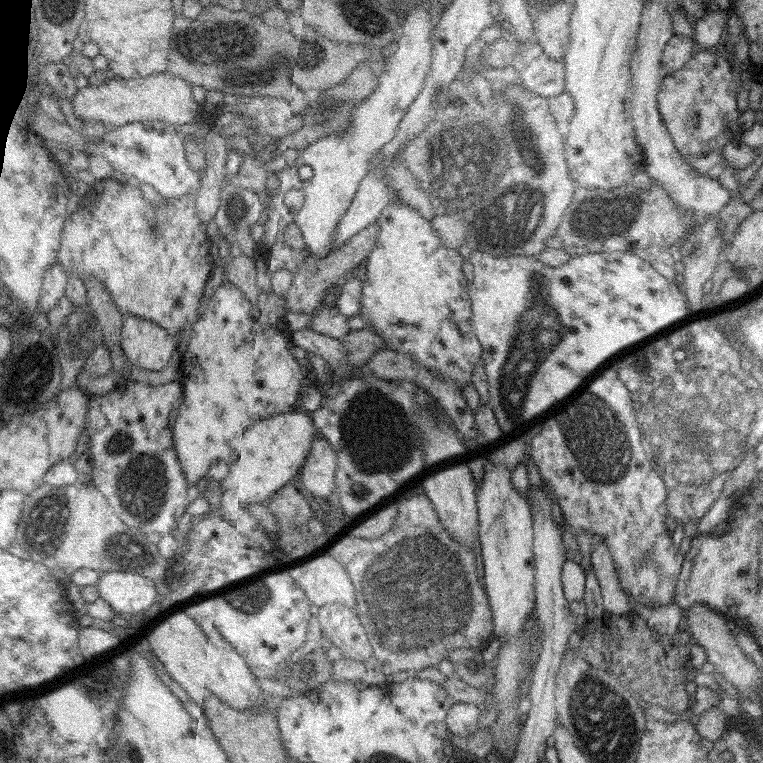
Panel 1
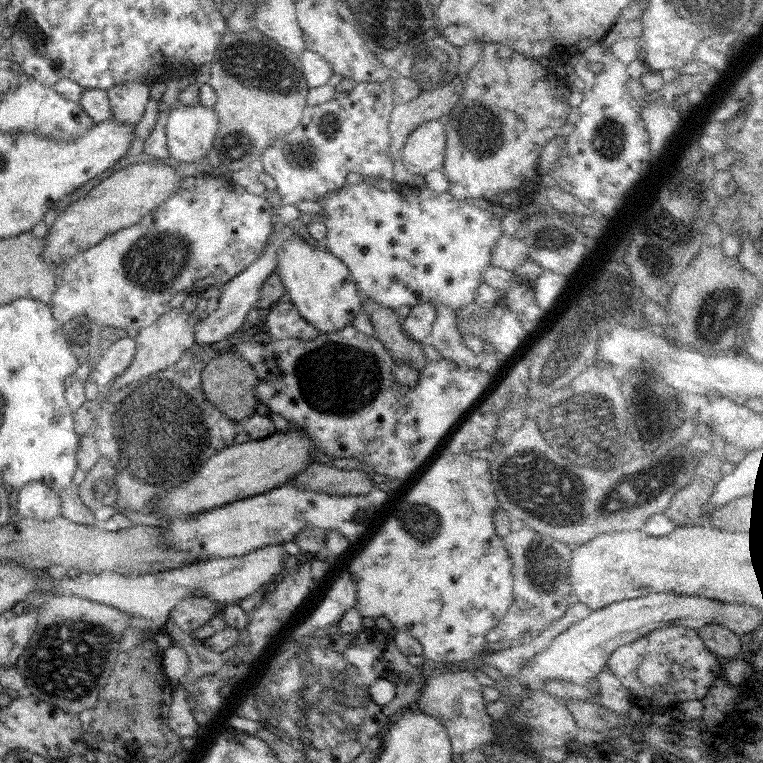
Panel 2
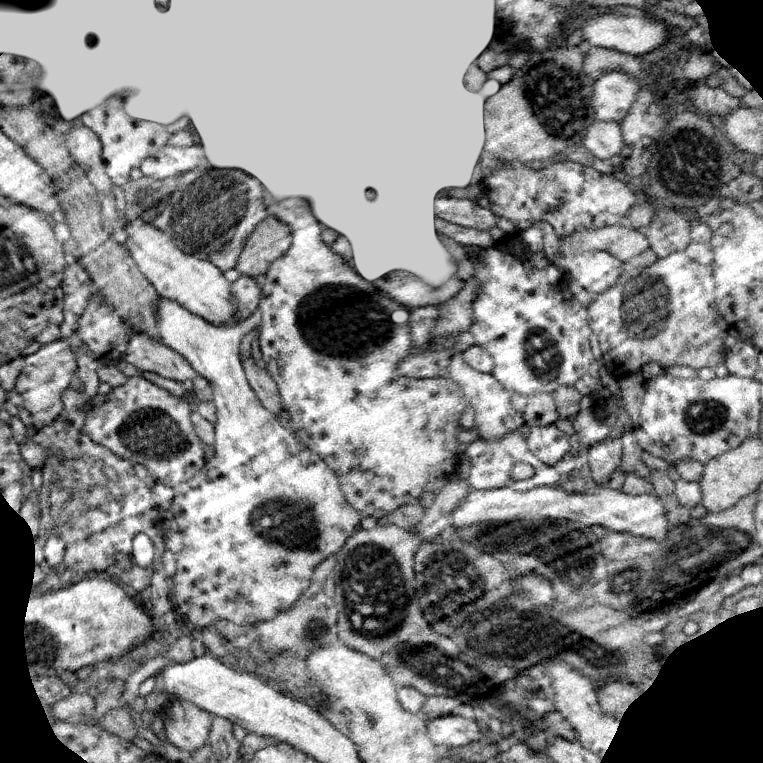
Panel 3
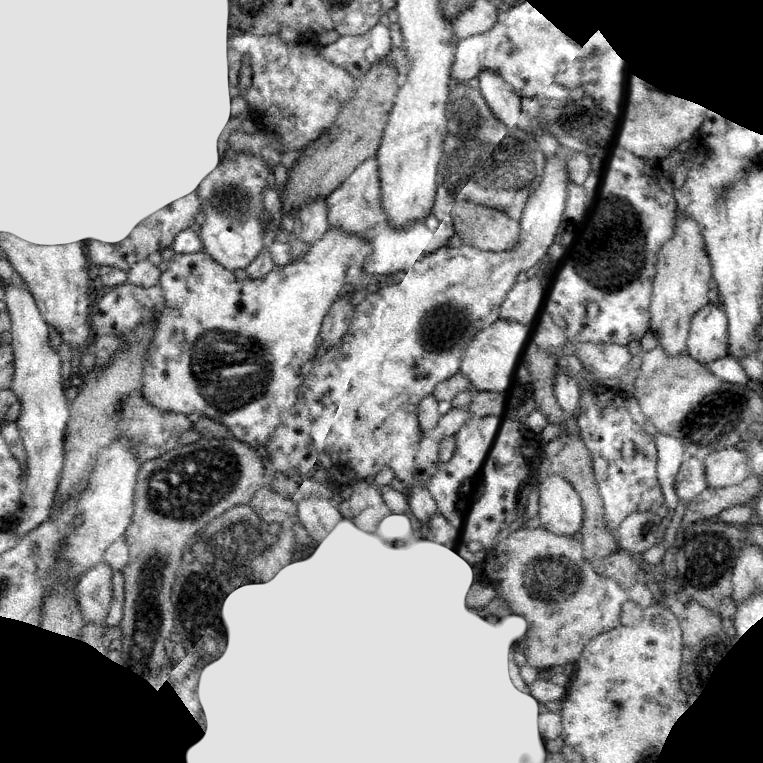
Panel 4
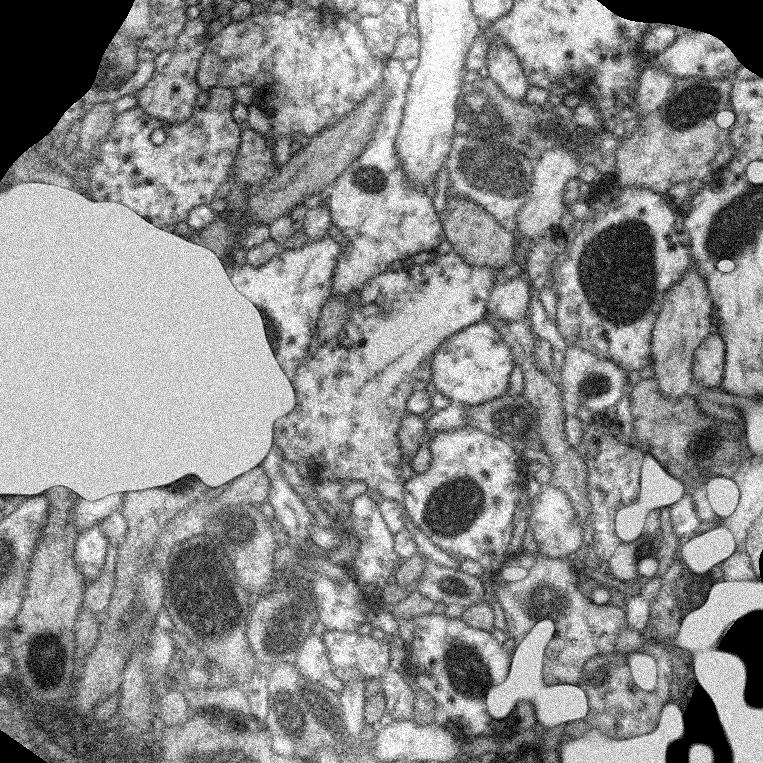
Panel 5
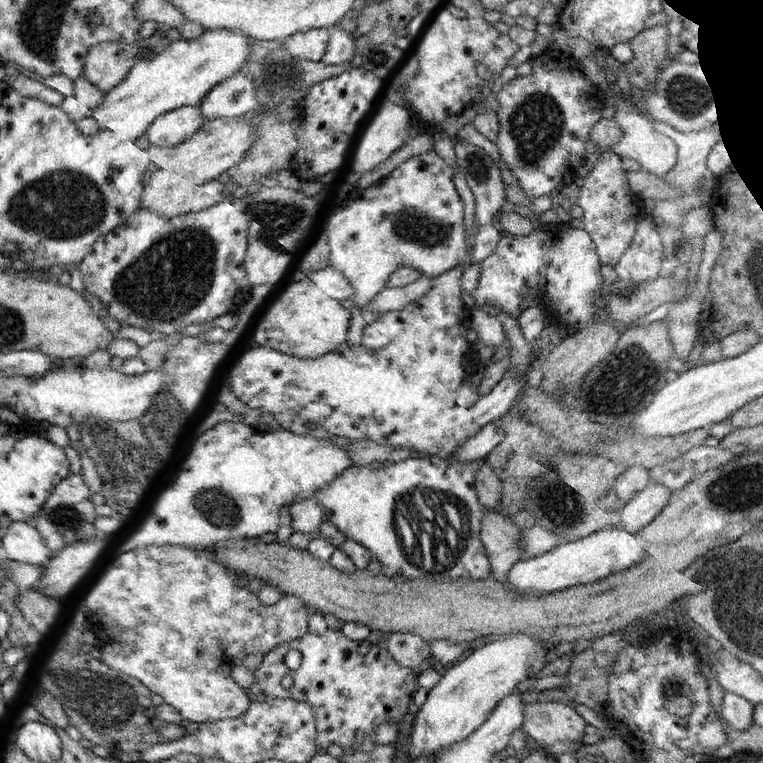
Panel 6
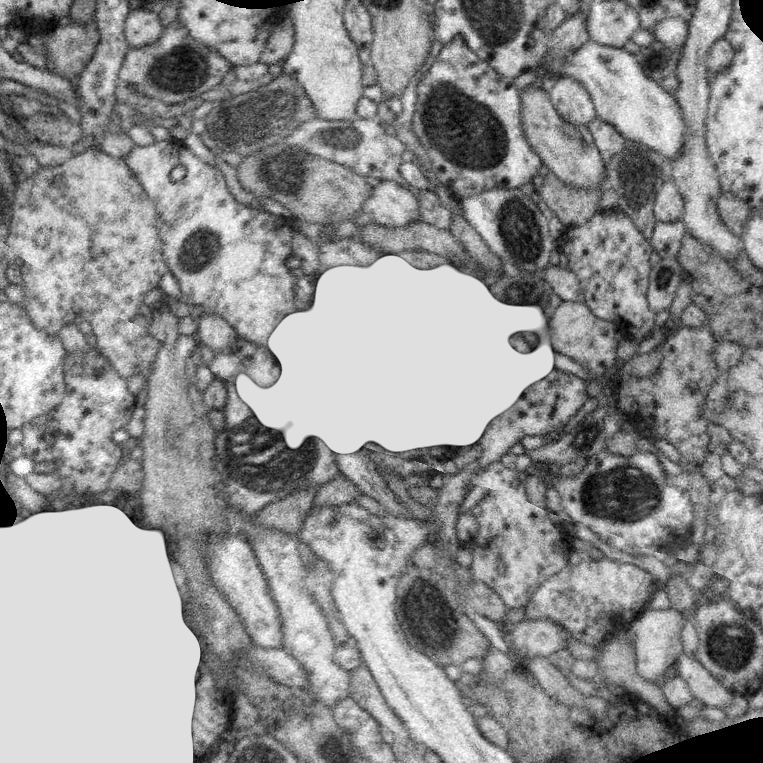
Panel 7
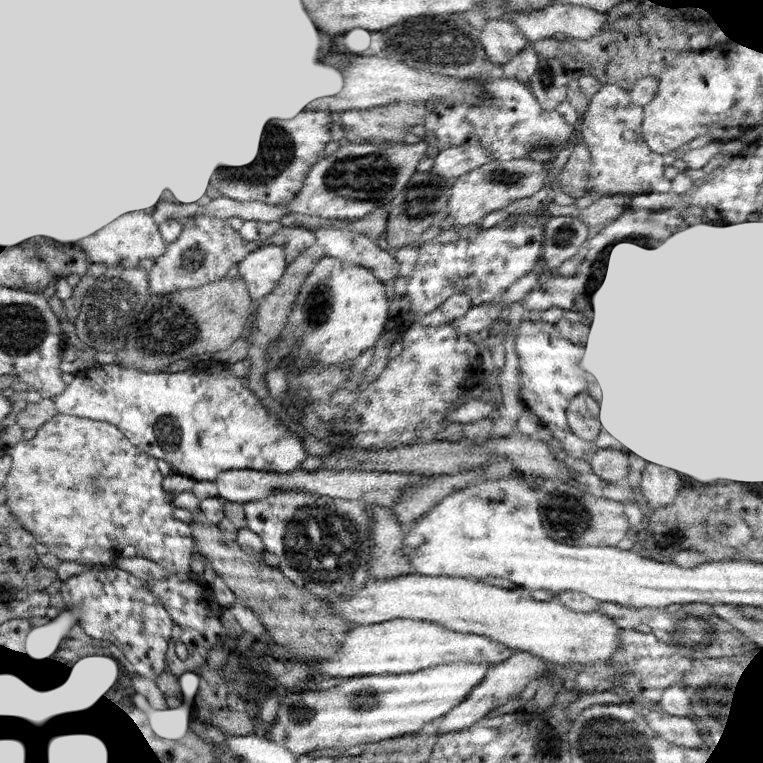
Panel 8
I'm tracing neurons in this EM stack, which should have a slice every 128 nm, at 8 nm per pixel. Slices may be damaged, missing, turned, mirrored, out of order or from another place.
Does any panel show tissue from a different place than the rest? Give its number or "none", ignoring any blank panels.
none

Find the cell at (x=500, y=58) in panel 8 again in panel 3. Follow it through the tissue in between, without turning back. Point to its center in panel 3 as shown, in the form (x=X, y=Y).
(x=616, y=90)

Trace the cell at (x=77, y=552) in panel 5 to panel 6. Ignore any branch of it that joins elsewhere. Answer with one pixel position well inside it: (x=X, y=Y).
(x=646, y=505)

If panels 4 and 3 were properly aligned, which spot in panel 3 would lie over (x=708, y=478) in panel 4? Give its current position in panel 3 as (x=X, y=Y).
(x=614, y=125)

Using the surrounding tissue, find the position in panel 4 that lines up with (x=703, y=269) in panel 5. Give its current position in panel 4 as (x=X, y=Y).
(x=697, y=239)

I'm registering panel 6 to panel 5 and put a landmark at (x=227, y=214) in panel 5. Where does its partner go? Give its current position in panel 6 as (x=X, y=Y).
(x=341, y=607)

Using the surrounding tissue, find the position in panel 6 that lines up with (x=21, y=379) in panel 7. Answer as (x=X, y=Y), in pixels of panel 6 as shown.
(x=280, y=737)

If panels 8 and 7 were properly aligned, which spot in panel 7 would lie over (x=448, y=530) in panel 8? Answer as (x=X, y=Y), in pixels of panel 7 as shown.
(x=336, y=517)

